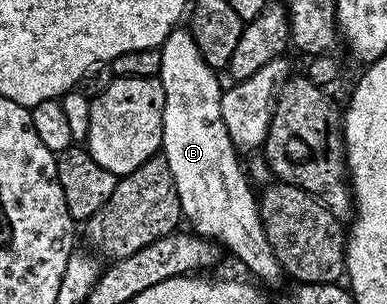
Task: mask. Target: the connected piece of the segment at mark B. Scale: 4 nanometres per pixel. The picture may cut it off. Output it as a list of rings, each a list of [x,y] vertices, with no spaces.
[[[187,29],[172,31],[171,36],[158,50],[161,53],[161,69],[157,78],[165,89],[161,154],[169,165],[169,173],[173,173],[182,218],[192,223],[190,226],[194,234],[214,239],[230,254],[232,251],[256,275],[254,278],[260,284],[281,282],[285,279],[283,266],[277,261],[265,237],[256,192],[251,192],[251,187],[239,168],[240,152],[232,145],[229,133],[225,129],[225,121],[221,117],[221,86],[219,87],[219,79],[215,76],[218,75],[216,68],[210,67],[201,57],[201,49],[197,49],[197,41],[193,41],[191,32]]]

